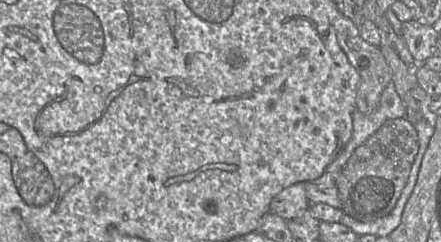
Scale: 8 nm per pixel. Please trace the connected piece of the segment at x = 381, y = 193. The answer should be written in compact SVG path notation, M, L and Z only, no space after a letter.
M407 119L387 120L351 155L339 173L336 188L341 210L361 222L387 216L395 207L419 150L417 132Z

